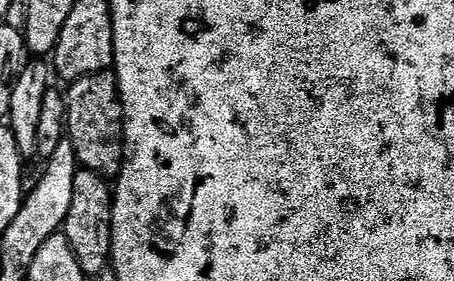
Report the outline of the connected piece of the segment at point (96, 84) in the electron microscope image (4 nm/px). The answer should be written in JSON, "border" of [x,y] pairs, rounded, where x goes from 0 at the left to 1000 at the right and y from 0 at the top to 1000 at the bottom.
{"border":[[[251,256],[200,263],[196,278],[170,281],[163,320],[163,395],[154,406],[152,502],[163,509],[172,573],[187,601],[209,605],[236,641],[256,641],[269,623],[269,594],[282,559],[282,509],[278,498],[278,367],[273,331],[260,288],[260,267]]]}

